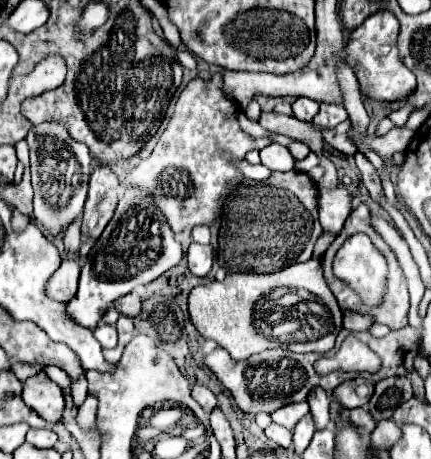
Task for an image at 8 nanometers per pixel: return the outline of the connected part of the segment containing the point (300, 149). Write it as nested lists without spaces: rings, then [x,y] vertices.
[[[293,140],[291,144],[287,144],[287,148],[289,148],[289,152],[293,154],[295,160],[303,160],[303,158],[307,158],[307,154],[311,152],[309,146],[303,144],[303,142],[299,142],[299,140]]]

